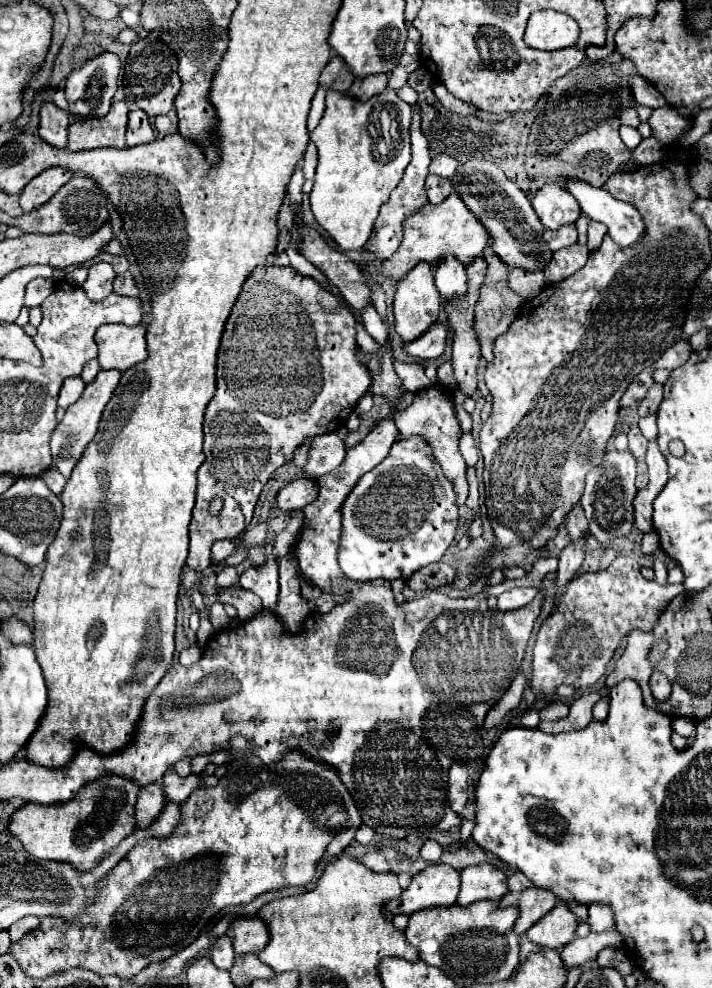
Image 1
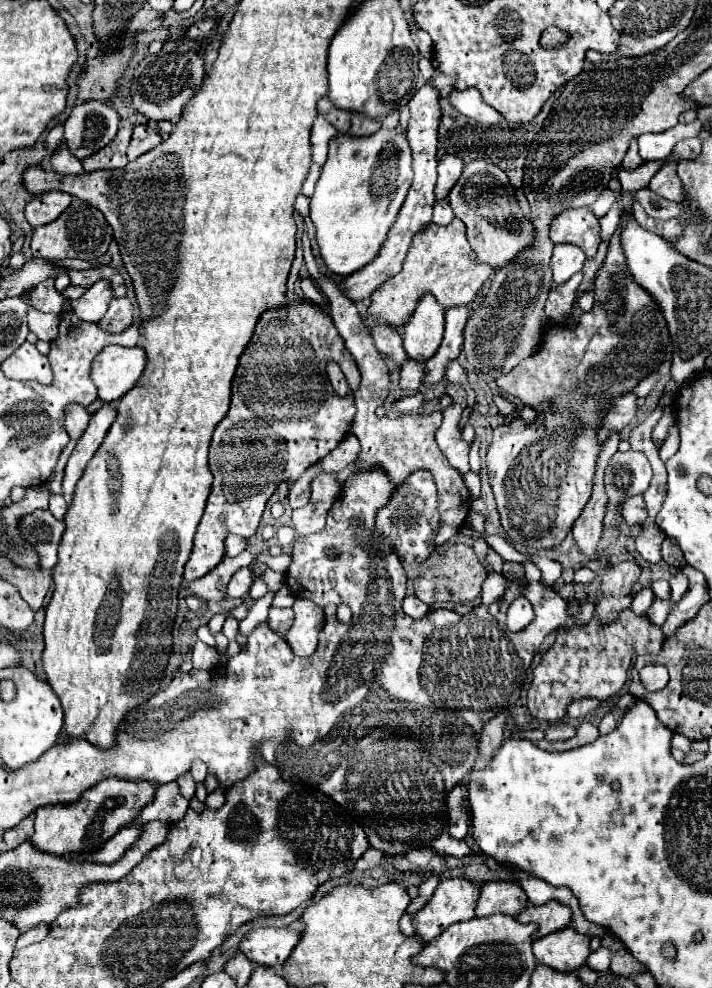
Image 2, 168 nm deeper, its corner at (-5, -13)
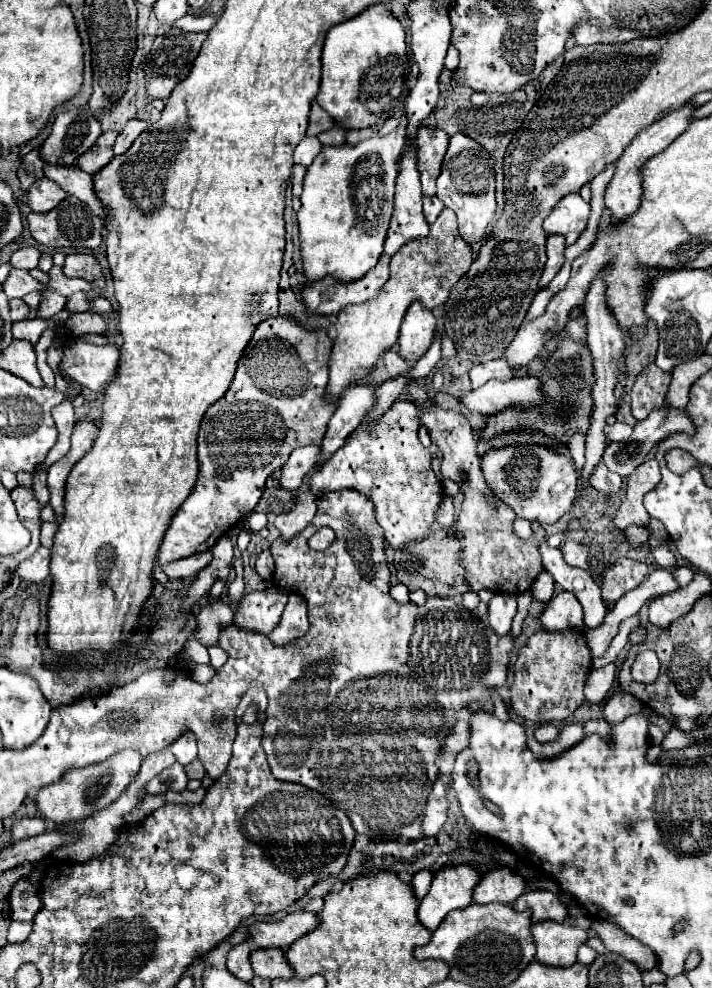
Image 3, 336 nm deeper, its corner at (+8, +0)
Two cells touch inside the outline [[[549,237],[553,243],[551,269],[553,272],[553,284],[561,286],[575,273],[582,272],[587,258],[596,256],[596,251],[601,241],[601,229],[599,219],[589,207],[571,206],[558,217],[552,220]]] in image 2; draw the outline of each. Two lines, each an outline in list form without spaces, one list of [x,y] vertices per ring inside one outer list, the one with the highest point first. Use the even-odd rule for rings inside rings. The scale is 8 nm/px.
[[[571,206],[552,220],[549,237],[555,244],[578,246],[587,258],[592,258],[596,256],[601,241],[600,222],[591,206]]]
[[[555,244],[551,258],[551,269],[553,272],[553,284],[561,286],[575,273],[582,272],[587,262],[586,254],[579,250],[578,246],[566,244]]]

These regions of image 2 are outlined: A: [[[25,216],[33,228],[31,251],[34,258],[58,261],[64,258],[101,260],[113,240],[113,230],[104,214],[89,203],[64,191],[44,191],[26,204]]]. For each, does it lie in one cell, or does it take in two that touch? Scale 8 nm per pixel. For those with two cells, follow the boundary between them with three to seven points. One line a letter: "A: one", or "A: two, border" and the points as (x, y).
A: two, border (72, 198), (66, 208), (52, 222), (33, 228)

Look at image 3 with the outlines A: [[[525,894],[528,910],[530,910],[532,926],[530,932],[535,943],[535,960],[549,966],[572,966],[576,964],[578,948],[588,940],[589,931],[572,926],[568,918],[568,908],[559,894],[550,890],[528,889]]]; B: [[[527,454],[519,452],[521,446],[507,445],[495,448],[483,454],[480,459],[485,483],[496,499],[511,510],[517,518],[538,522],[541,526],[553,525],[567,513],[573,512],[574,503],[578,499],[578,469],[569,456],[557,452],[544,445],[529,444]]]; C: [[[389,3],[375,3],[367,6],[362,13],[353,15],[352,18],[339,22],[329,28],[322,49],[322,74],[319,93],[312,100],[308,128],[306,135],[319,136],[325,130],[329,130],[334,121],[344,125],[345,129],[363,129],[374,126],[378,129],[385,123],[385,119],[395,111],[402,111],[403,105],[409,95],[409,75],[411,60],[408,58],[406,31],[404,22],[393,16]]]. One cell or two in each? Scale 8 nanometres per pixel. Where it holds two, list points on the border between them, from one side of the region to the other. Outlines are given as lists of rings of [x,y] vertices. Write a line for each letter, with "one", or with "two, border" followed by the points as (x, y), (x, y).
A: two, border (567, 921), (541, 920), (532, 923)
B: one
C: two, border (313, 99), (324, 109), (334, 120)

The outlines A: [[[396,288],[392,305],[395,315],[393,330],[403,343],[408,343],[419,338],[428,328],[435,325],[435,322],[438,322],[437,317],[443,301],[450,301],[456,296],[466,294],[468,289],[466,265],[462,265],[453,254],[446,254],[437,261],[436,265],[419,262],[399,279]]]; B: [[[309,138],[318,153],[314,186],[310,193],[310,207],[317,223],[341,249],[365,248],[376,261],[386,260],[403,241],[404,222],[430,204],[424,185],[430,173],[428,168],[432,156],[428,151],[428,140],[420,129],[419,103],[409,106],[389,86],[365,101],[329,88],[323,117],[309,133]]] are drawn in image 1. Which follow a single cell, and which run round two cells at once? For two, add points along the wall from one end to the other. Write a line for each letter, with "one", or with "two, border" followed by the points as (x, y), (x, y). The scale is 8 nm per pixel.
A: two, border (434, 265), (434, 285), (443, 300)
B: two, border (412, 106), (409, 127), (410, 159), (388, 199), (379, 208), (372, 231), (363, 247)

